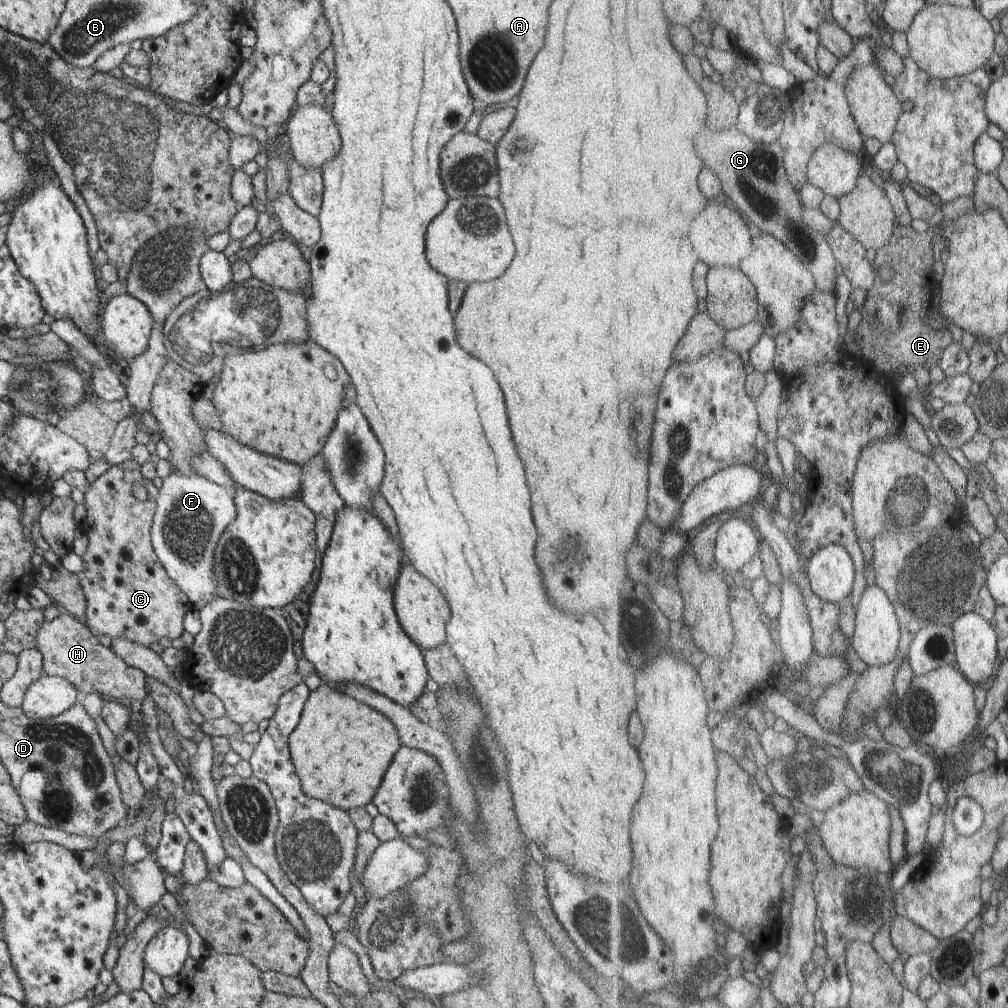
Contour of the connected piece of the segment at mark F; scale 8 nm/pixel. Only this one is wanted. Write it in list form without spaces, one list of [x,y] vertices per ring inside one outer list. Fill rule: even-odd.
[[[172,471],[163,484],[157,496],[151,543],[166,572],[180,587],[180,592],[188,597],[193,607],[201,607],[220,597],[217,596],[213,562],[220,535],[237,515],[233,492],[200,474],[184,476],[176,471]]]

